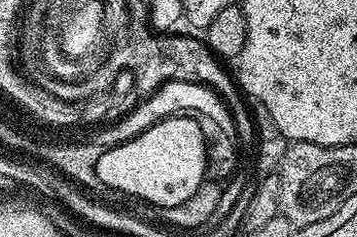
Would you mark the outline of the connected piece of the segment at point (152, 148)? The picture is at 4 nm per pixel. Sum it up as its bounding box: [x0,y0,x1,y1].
[94,115,208,209]

